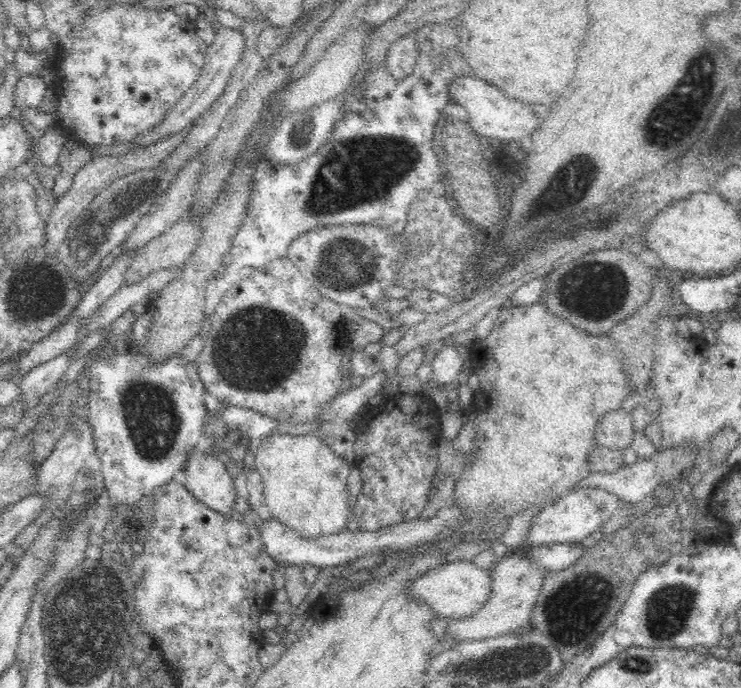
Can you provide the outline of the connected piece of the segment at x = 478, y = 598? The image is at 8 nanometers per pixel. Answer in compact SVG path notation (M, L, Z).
M474 560L471 561L456 561L448 566L441 564L436 570L428 570L424 576L420 578L414 578L406 593L410 597L416 597L420 603L426 603L435 614L438 614L439 618L468 618L472 614L476 614L488 598L490 598L490 592L492 577L490 570L482 569L478 567L478 564Z

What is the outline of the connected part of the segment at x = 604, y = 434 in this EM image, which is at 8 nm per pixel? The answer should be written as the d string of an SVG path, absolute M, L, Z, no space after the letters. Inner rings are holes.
M621 408L604 414L594 430L594 435L596 442L608 448L624 450L631 447L635 431L636 426L631 413Z

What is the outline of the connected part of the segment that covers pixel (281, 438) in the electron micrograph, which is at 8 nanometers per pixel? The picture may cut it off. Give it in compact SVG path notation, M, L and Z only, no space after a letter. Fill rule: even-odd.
M274 432L272 435L264 438L261 441L261 446L255 452L255 466L254 469L263 478L265 505L270 509L272 518L283 522L286 526L295 530L302 538L321 538L321 536L328 536L332 533L338 533L345 530L346 521L351 514L348 506L348 476L350 476L350 466L343 456L337 455L322 439L316 435L286 435L282 432Z

